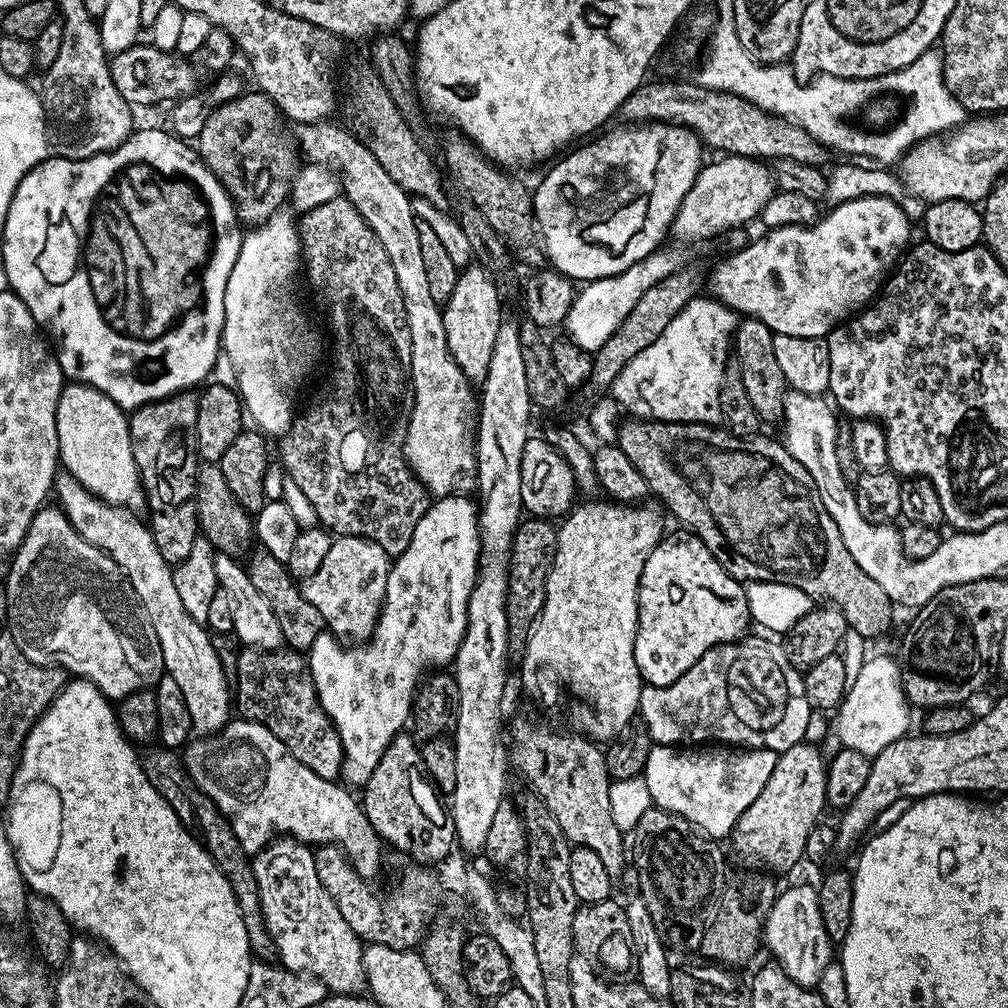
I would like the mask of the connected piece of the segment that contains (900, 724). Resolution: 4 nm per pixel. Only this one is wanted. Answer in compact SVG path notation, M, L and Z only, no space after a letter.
M874 656L861 666L857 675L853 675L834 724L843 747L871 758L888 744L907 735L912 712L901 686L900 669L901 665L888 656Z

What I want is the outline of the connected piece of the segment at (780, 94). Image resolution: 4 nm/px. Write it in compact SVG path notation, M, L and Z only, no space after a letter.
M731 15L715 21L715 27L711 32L710 45L712 49L700 68L698 83L704 88L713 88L716 92L726 92L729 96L741 96L748 103L769 114L783 117L785 112L793 112L798 106L798 101L804 101L808 94L804 90L798 90L801 81L791 67L783 63L761 66L752 59L750 53L736 41L736 27Z

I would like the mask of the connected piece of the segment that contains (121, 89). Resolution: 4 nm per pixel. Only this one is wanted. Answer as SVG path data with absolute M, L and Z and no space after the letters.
M137 42L115 53L108 61L108 69L118 94L122 94L129 106L160 104L163 100L175 102L191 97L196 88L197 69L185 57L176 52L158 50L151 42Z

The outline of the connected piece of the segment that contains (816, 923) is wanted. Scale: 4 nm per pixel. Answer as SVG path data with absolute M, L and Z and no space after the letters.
M796 884L785 892L783 889L764 919L762 940L766 948L772 951L771 959L791 980L806 989L819 985L823 971L833 963L834 943L823 925L817 889L808 884Z

